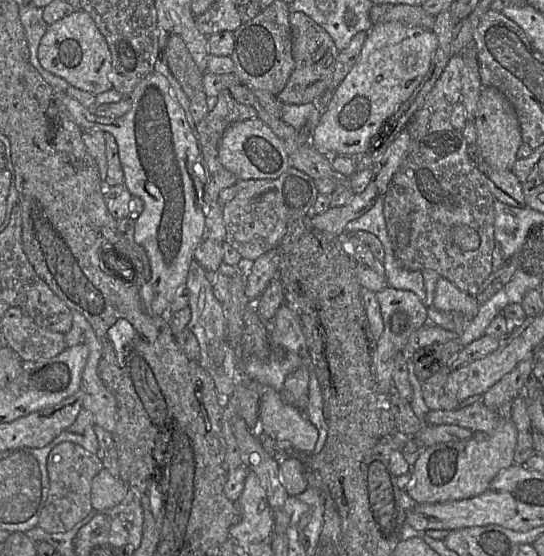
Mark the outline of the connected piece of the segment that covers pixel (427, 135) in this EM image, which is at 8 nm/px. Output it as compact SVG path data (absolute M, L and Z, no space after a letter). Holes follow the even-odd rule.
M453 54L424 104L408 122L406 128L410 134L410 147L388 185L384 200L384 216L395 256L401 267L411 271L434 270L461 291L475 297L492 272L492 256L495 248L494 197L485 178L468 154L466 140L462 133L452 126L450 120L454 105L461 100L462 67L462 54ZM456 225L468 225L478 233L480 245L477 249L463 251L454 243L451 230Z

